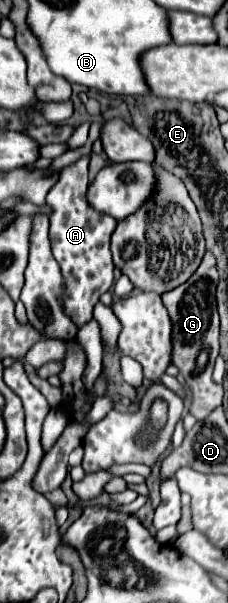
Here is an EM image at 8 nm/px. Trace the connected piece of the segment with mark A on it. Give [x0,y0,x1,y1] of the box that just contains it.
[46,155,116,327]

